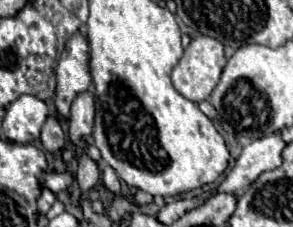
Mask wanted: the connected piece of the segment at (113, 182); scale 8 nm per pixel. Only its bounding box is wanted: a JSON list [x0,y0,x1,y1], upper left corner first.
[103,166,121,194]

